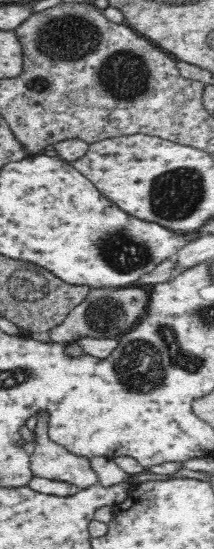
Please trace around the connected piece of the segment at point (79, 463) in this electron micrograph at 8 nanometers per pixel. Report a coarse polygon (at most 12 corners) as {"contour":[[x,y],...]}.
{"contour":[[37,416],[30,447],[32,477],[91,487],[89,459],[49,437]]}

